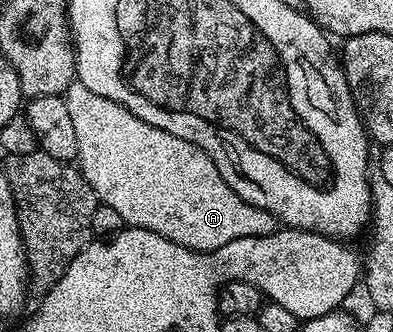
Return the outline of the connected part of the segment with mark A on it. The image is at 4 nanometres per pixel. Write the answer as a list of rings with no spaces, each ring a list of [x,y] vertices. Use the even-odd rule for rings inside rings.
[[[77,81],[71,83],[64,98],[68,105],[68,113],[72,116],[72,125],[76,128],[76,145],[78,146],[76,166],[88,181],[88,185],[92,185],[92,189],[98,194],[99,203],[112,205],[112,209],[116,209],[116,213],[120,213],[125,226],[148,229],[152,233],[160,233],[160,237],[168,237],[172,241],[176,241],[176,245],[184,245],[193,251],[204,252],[220,249],[220,245],[228,245],[228,241],[236,241],[236,237],[271,235],[275,231],[276,220],[274,216],[269,215],[267,211],[256,205],[248,205],[248,201],[241,199],[228,185],[228,181],[224,181],[220,169],[216,169],[212,157],[208,157],[208,153],[204,153],[204,149],[200,149],[180,137],[172,137],[172,133],[164,133],[164,129],[156,129],[156,125],[148,125],[148,121],[142,121],[140,117],[133,115],[122,103],[112,101],[108,97],[100,97],[100,93],[92,93],[92,89],[88,89],[83,83]]]

